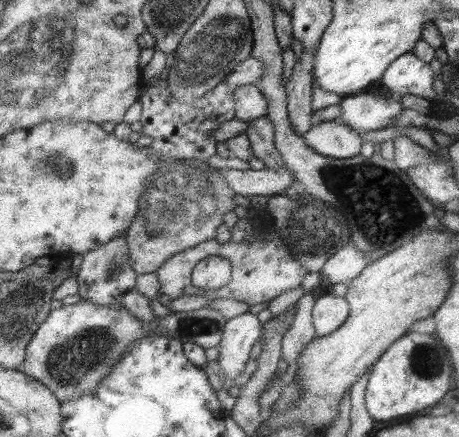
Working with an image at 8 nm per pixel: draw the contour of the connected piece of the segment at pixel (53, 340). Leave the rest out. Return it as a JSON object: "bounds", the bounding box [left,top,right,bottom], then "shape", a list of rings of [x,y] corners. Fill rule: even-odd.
{"bounds":[21,299,147,404],"shape":[[[80,299],[73,305],[50,309],[25,347],[21,372],[43,384],[62,404],[92,394],[126,350],[147,335],[142,322],[120,303],[96,305],[88,299]]]}

